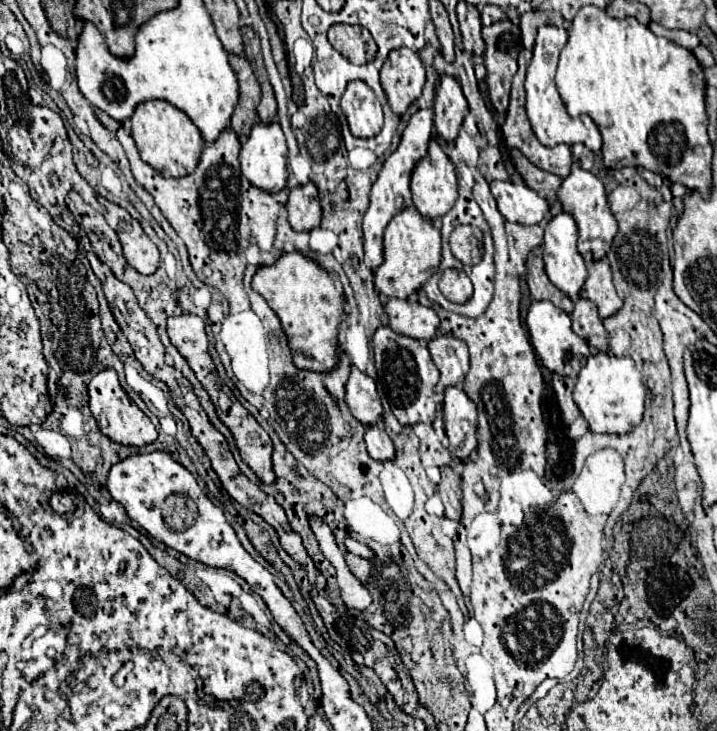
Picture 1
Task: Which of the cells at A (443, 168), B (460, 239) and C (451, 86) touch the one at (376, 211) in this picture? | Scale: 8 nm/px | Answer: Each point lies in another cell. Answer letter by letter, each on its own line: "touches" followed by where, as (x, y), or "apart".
A: touches (414, 169)
B: apart
C: touches (433, 122)

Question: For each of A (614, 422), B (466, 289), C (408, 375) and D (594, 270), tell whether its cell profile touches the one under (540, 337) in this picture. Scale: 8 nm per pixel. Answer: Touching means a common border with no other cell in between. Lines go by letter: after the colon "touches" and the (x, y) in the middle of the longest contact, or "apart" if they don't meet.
A: touches (583, 364)
B: apart
C: apart
D: apart

